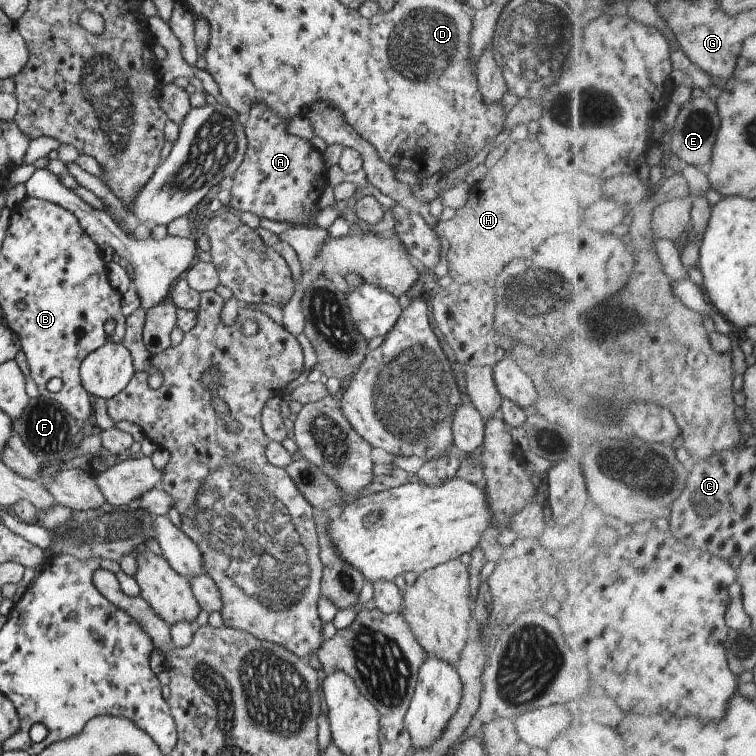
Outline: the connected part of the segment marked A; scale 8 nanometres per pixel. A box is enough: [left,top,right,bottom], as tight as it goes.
[229,102,327,228]

